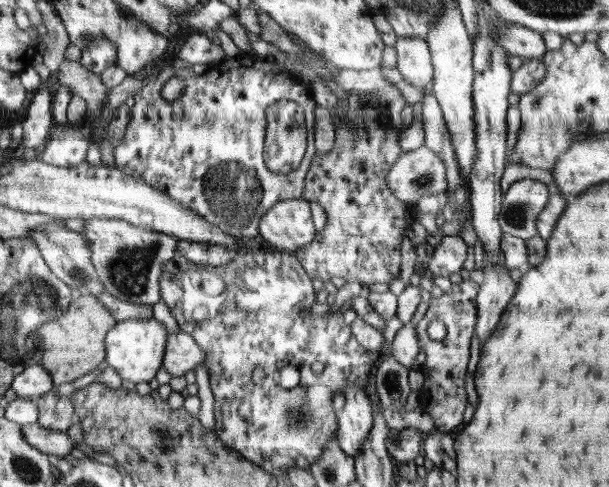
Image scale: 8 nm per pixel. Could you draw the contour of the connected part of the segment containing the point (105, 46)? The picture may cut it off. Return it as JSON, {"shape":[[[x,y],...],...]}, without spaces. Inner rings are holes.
{"shape":[[[102,35],[93,36],[88,40],[89,44],[85,46],[79,61],[81,65],[101,75],[105,68],[117,64],[118,49],[112,41],[107,41]]]}

